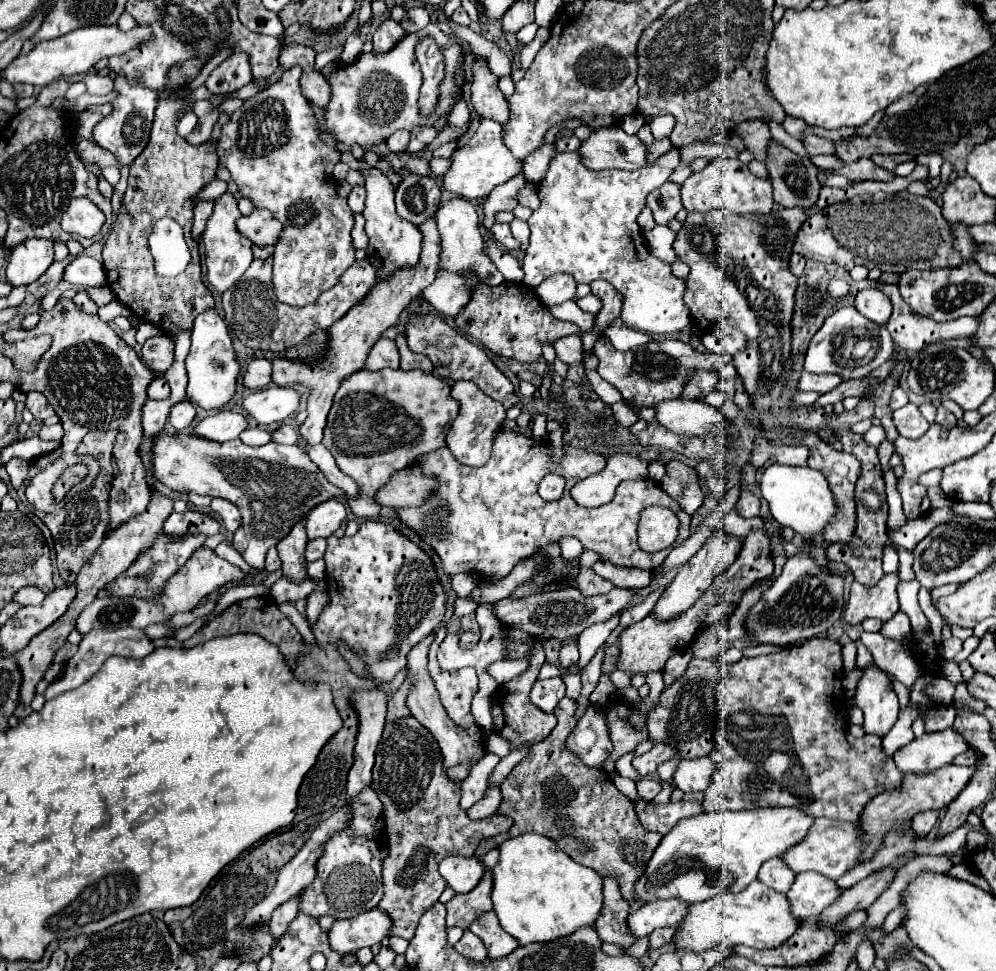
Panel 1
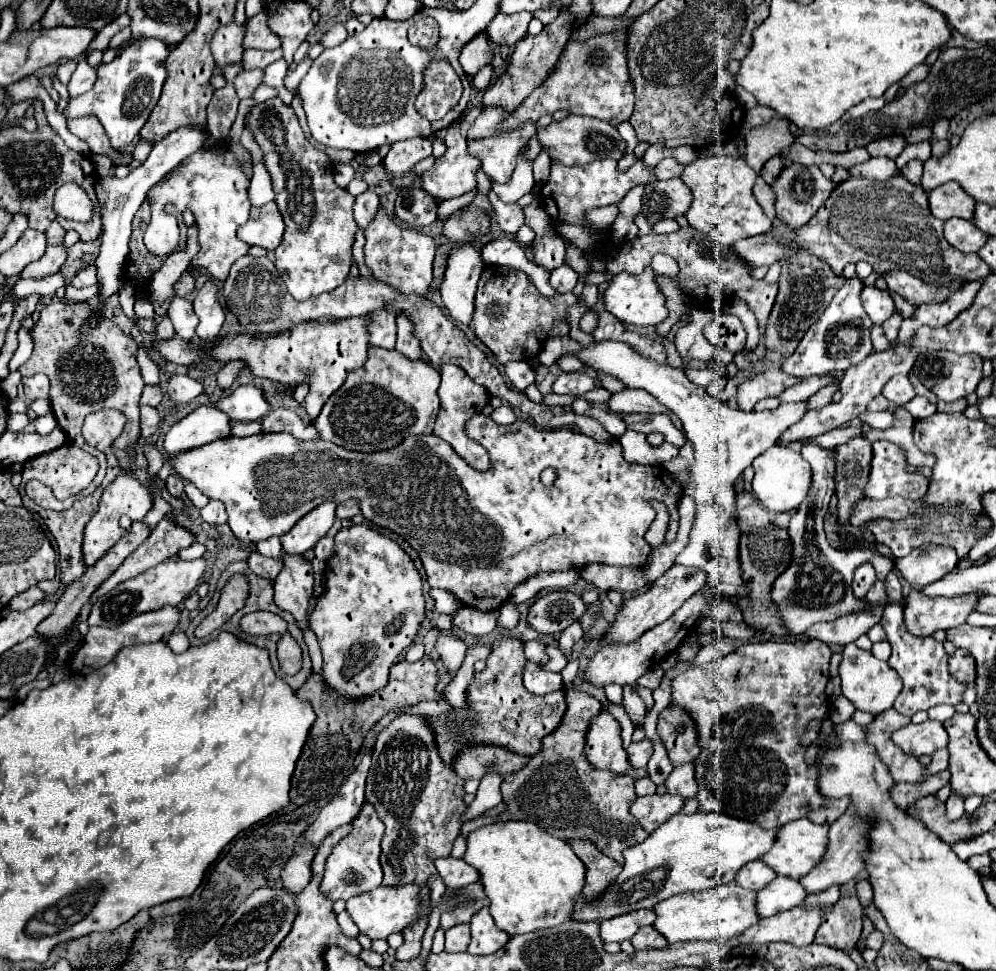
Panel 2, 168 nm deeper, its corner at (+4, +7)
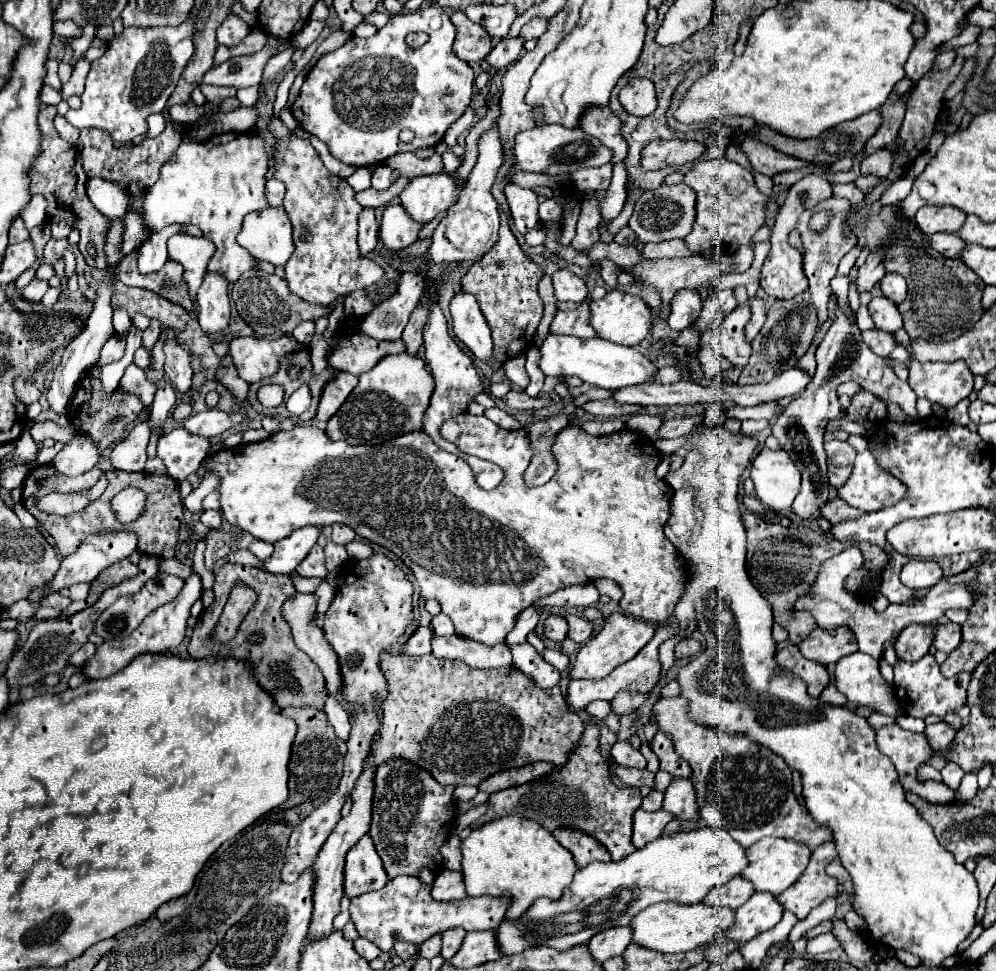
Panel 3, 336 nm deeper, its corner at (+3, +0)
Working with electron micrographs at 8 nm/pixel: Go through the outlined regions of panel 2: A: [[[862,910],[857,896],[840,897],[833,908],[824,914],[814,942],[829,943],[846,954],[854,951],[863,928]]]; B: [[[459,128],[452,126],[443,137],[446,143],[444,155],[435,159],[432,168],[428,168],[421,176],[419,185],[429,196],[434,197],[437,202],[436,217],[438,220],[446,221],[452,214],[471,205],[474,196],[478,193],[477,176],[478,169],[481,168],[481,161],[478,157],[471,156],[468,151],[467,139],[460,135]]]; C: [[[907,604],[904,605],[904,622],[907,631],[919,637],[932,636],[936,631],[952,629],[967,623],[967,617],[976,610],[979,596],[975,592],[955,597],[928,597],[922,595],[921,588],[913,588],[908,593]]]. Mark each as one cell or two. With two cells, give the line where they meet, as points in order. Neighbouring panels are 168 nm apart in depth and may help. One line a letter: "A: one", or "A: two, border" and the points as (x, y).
A: one
B: two, border (476, 188), (457, 196), (438, 203)
C: one

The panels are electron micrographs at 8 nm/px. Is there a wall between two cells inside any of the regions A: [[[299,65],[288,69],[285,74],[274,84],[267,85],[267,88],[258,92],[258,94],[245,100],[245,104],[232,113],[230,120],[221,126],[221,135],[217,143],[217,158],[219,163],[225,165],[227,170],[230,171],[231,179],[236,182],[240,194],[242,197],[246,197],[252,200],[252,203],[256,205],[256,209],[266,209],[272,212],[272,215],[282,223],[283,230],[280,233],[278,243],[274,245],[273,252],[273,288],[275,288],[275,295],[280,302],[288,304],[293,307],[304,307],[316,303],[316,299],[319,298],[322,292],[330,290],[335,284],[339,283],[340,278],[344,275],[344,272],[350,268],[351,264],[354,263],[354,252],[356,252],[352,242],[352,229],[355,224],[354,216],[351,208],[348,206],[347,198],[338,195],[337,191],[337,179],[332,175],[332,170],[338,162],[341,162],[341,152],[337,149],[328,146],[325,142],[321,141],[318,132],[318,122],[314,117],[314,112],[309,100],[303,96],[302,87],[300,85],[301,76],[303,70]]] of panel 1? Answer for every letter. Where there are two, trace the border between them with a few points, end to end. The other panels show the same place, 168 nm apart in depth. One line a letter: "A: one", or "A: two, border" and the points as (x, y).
A: one

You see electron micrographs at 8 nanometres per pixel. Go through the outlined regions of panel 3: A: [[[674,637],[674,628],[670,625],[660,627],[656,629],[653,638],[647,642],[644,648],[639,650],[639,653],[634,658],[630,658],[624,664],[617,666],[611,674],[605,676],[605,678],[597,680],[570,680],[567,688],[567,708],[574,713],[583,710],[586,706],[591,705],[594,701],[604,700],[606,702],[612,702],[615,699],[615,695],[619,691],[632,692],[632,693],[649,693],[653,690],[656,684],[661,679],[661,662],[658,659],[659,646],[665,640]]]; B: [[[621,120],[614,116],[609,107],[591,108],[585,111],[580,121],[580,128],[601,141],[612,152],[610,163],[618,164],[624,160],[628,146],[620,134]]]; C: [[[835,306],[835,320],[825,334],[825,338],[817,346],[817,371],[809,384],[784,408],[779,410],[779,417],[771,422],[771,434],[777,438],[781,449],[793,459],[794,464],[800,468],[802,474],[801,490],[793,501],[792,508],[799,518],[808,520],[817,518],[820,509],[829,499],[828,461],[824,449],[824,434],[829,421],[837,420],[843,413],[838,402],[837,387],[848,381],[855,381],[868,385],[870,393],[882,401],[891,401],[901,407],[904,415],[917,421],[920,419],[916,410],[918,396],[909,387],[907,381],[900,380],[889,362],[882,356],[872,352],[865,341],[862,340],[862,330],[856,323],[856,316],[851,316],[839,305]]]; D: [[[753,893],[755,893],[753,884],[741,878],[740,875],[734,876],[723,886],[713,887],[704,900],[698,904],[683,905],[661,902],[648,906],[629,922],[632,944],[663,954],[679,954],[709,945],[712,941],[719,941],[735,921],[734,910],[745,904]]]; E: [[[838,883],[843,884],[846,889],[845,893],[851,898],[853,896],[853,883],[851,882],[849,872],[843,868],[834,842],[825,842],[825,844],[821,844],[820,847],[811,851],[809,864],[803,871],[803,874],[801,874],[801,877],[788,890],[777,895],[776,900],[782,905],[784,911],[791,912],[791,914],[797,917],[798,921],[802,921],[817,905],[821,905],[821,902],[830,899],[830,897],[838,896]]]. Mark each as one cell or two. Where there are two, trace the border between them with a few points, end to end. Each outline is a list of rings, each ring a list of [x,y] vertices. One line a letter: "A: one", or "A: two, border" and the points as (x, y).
A: one
B: one
C: one
D: two, border (701, 901), (711, 906), (730, 907), (733, 910)
E: two, border (837, 857), (824, 869), (838, 882)

